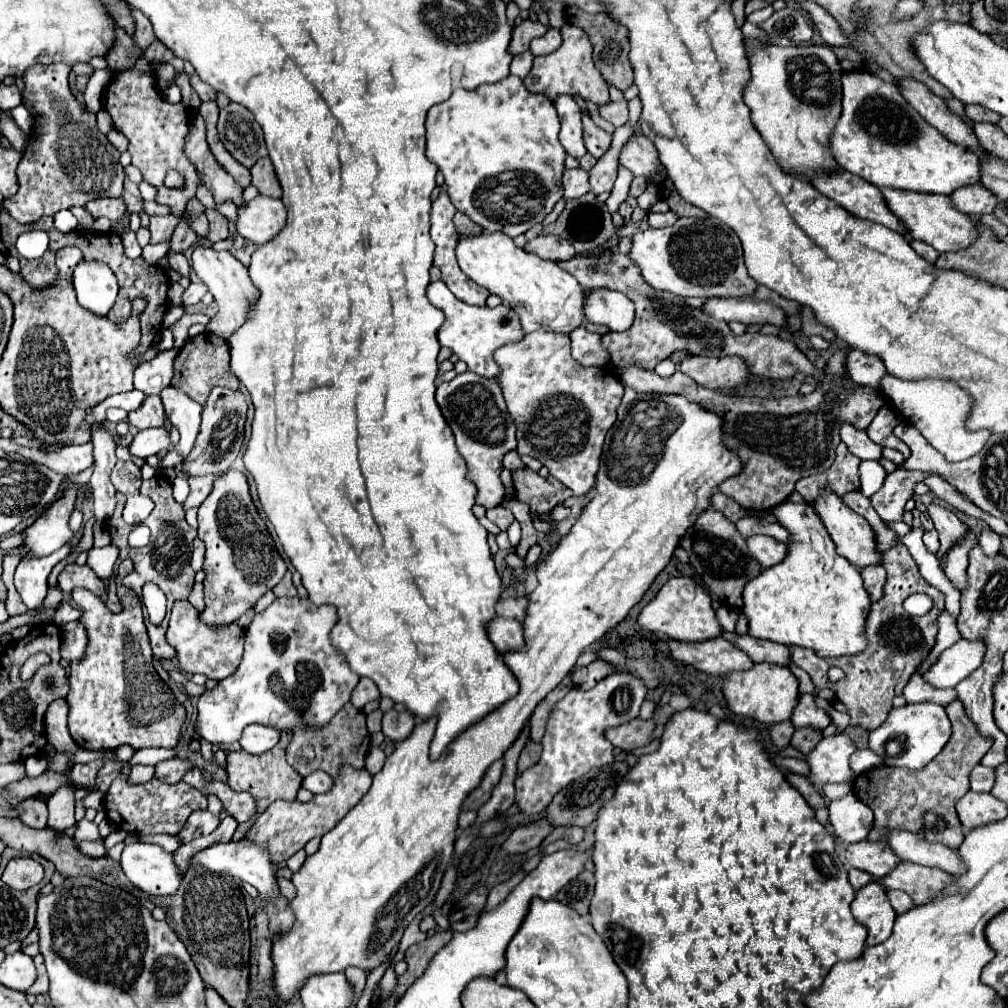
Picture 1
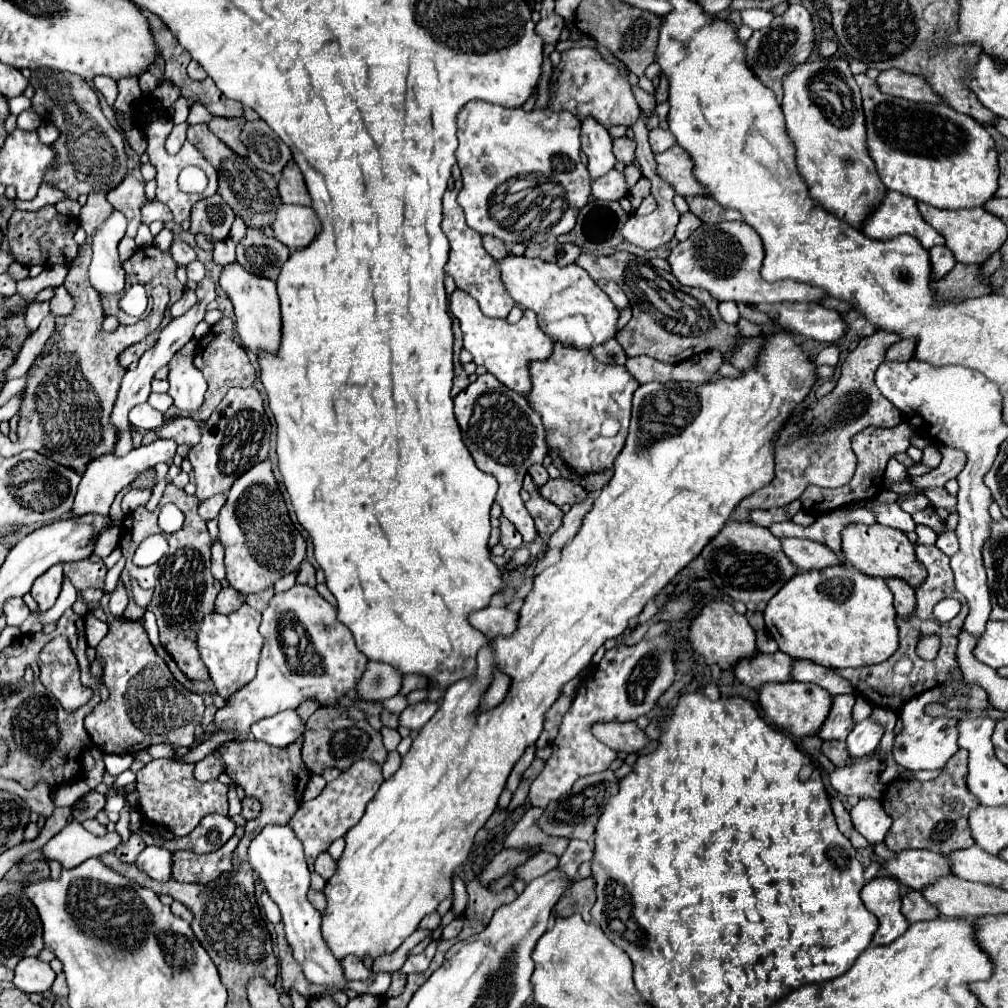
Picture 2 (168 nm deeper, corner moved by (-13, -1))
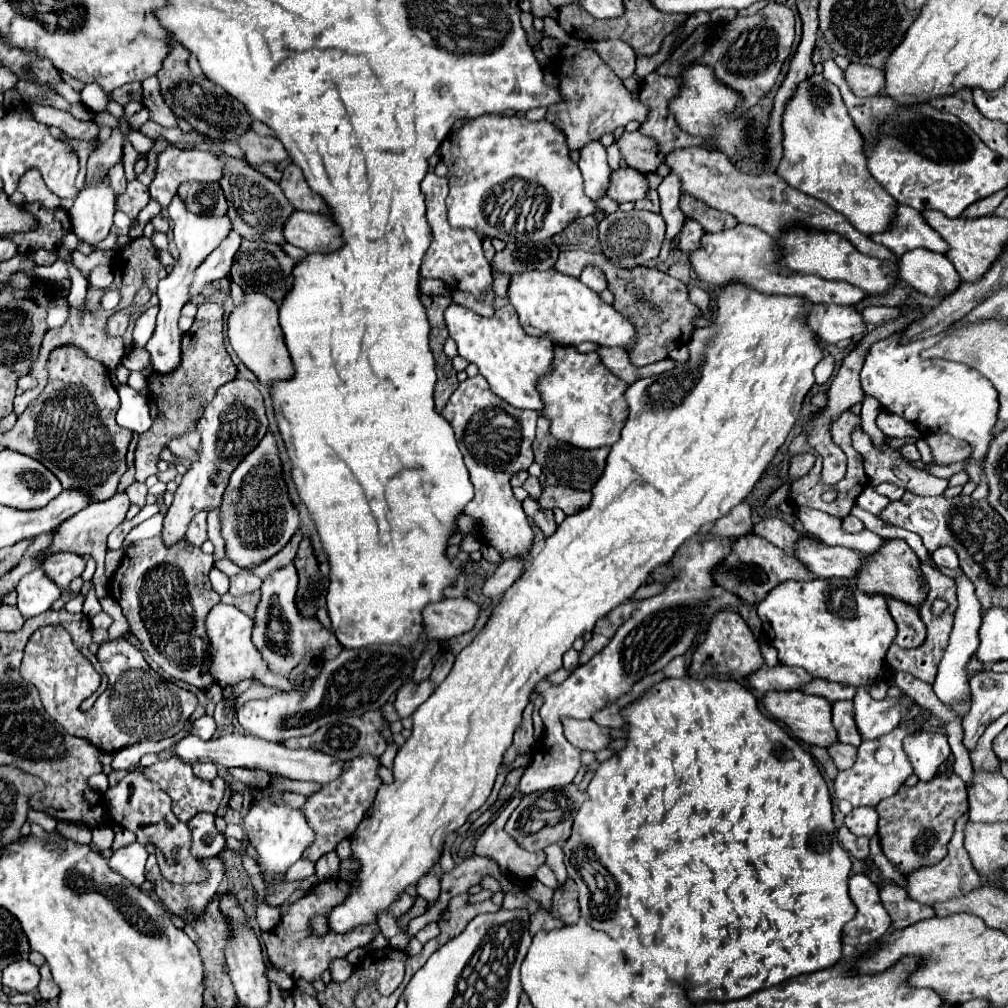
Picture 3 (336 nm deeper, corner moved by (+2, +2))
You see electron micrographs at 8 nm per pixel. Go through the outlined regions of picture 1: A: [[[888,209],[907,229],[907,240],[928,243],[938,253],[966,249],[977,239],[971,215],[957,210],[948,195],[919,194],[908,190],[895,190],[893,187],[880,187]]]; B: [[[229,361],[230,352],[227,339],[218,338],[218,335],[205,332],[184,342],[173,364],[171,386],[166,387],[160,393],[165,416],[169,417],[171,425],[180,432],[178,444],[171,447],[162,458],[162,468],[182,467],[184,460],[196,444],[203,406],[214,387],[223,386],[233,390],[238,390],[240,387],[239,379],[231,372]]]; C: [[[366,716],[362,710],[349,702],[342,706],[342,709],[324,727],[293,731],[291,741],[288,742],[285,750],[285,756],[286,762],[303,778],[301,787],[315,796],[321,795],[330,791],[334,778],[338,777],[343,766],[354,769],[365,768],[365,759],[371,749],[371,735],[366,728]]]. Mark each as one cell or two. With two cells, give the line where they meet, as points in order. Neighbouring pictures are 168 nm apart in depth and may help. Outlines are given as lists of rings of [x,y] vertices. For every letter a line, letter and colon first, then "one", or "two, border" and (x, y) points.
A: one
B: two, border (171, 386), (180, 388), (202, 406)
C: two, border (302, 777), (316, 770), (323, 770), (333, 780)

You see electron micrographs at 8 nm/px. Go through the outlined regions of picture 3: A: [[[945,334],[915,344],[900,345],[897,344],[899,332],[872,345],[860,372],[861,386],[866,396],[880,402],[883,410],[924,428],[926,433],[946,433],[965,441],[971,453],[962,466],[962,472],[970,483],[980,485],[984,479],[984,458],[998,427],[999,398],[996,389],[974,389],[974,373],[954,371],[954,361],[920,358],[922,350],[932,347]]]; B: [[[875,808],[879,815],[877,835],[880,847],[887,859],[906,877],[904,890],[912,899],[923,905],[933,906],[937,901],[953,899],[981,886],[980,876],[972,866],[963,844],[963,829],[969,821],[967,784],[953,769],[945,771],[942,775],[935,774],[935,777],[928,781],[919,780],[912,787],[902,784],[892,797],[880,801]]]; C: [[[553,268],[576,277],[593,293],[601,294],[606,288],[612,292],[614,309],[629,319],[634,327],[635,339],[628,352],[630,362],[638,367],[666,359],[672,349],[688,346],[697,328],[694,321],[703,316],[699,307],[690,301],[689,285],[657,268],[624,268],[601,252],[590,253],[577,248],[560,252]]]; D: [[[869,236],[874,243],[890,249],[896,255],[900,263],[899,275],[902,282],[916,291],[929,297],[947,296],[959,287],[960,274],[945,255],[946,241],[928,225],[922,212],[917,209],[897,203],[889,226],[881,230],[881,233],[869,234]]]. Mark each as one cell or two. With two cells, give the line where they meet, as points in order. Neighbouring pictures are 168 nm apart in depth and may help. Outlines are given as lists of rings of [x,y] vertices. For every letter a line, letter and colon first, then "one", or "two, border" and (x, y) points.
A: one
B: two, border (967, 813), (954, 823), (954, 832), (942, 858), (932, 864), (914, 866), (904, 875)
C: two, border (577, 278), (590, 265), (602, 271), (607, 287)
D: two, border (944, 254), (928, 248), (918, 247), (907, 250), (897, 258)

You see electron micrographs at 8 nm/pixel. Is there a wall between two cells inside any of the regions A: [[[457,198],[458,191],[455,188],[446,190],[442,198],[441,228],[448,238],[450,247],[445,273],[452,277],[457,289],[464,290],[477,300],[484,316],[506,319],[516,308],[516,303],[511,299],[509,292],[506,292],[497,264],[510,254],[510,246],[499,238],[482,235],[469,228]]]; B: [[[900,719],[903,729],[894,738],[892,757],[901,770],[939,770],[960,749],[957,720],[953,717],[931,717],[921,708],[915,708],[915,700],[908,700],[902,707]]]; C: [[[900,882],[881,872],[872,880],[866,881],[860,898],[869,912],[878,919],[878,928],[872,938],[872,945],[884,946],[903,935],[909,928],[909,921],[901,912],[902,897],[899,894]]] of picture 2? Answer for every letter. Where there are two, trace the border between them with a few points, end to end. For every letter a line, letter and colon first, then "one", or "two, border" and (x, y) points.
A: two, border (482, 235), (481, 241), (484, 249), (497, 263)
B: one
C: one

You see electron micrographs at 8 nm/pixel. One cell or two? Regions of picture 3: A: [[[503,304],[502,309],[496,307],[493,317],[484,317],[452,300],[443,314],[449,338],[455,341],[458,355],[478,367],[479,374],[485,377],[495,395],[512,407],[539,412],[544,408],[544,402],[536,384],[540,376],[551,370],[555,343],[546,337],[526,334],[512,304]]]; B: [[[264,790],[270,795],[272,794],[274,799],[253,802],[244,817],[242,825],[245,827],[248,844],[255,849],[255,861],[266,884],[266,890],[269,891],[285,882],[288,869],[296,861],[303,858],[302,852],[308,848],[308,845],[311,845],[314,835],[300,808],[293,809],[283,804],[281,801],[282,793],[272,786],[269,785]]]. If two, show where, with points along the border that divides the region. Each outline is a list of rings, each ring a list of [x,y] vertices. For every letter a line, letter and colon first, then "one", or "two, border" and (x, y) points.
A: one
B: one

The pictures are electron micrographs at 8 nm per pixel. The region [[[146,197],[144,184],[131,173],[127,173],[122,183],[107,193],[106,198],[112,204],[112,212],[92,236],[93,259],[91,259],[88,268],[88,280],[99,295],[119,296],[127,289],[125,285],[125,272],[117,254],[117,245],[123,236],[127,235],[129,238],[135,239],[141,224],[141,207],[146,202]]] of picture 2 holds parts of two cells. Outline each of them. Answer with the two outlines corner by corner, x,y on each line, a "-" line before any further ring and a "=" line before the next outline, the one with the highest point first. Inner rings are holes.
127,173
122,183
107,193
107,201
112,204
112,209
119,210
127,218
128,226
126,235
134,238
141,224
141,207
146,202
144,184
137,180
131,173
=
117,209
92,236
92,255
88,280
99,295
119,296
127,289
125,272
117,254
117,245
126,236
127,218

